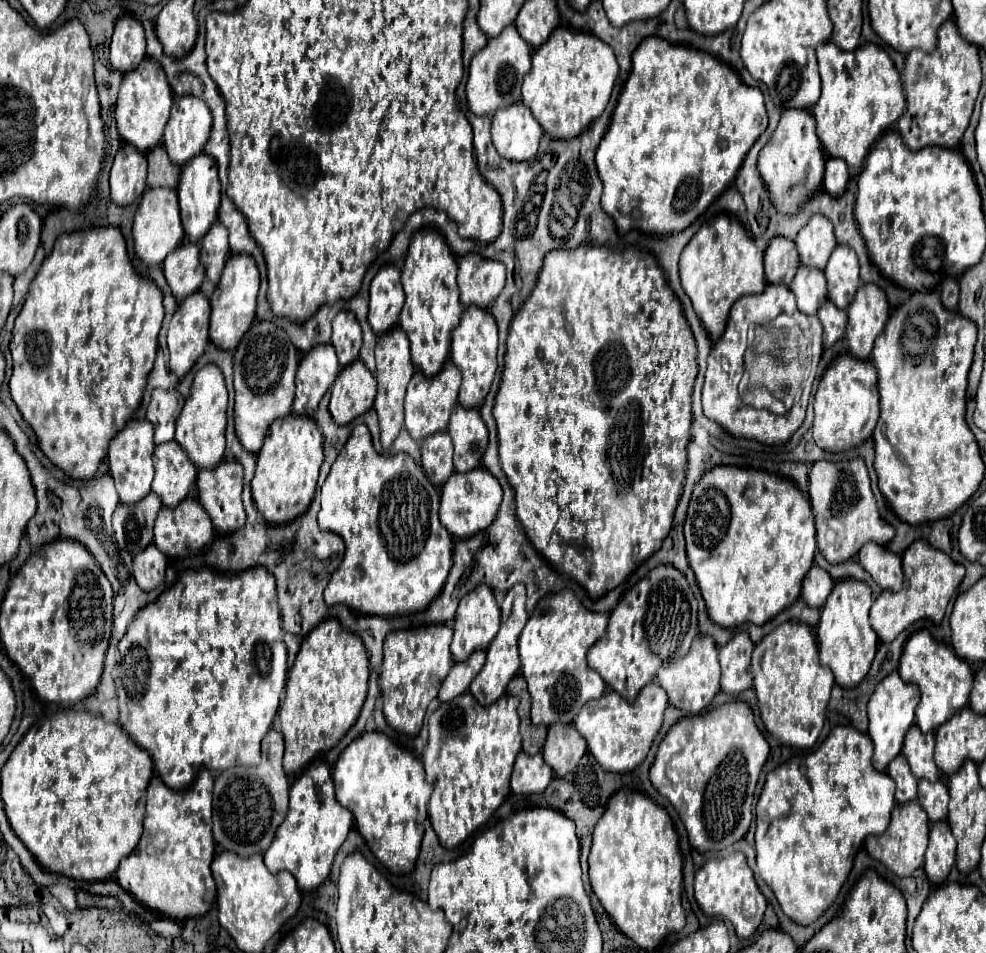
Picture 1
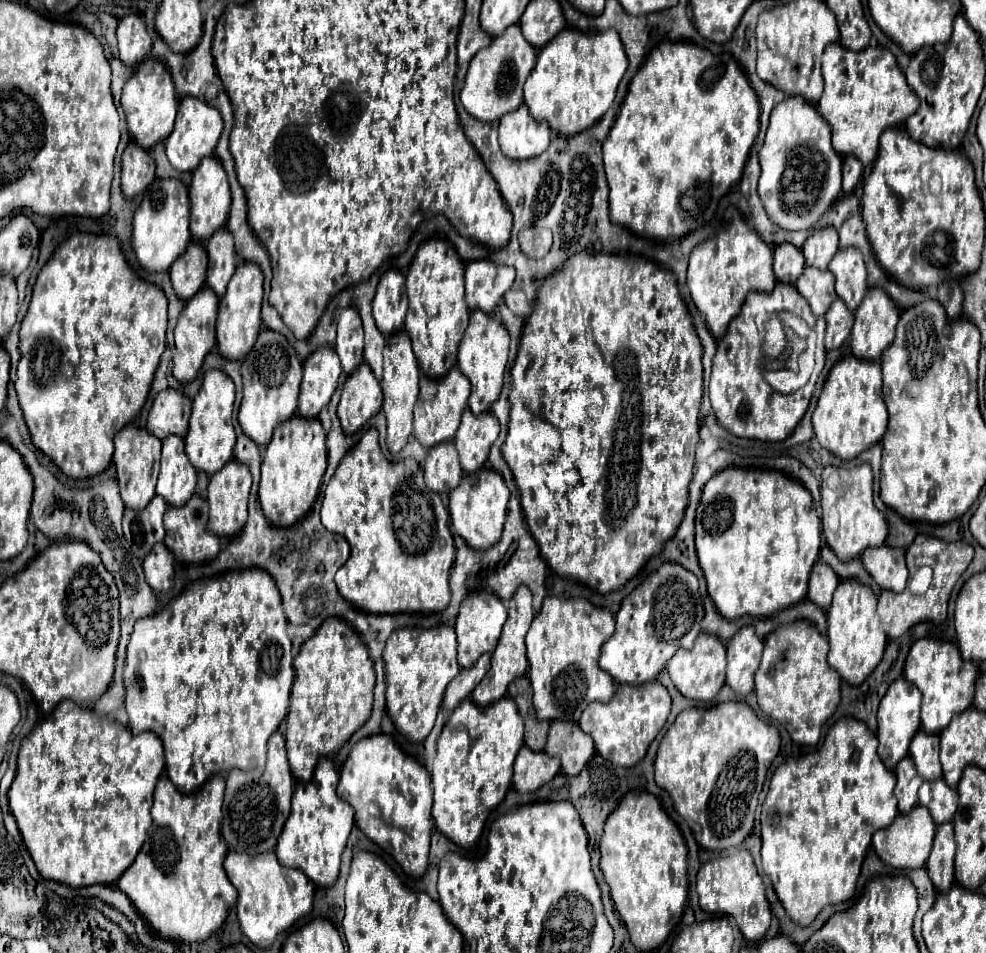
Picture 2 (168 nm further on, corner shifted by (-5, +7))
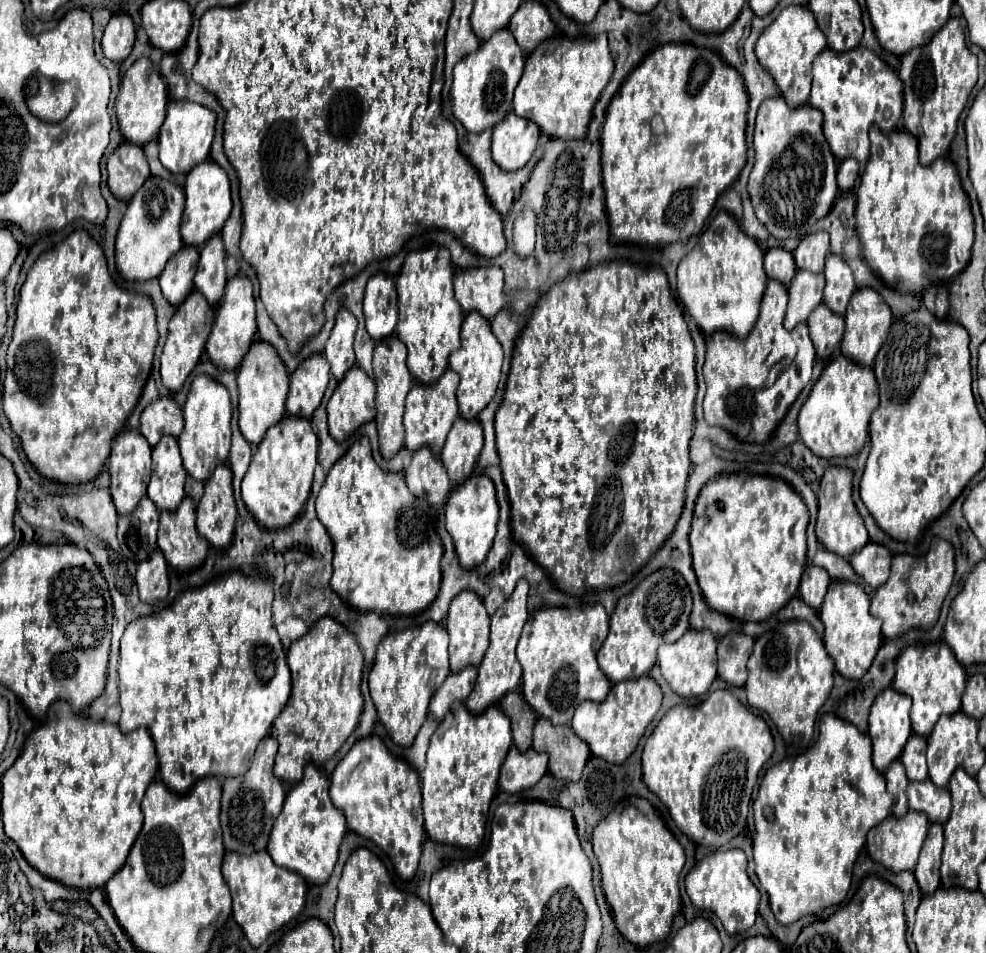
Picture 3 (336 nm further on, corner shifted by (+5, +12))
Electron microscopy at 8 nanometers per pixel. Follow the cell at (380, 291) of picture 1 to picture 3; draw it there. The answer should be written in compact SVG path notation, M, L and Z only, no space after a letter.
M374 274L366 284L364 294L364 316L366 330L374 340L386 338L396 328L398 302L396 284L388 274Z

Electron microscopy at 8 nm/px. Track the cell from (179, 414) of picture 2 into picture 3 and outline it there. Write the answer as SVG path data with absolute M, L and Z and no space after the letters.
M170 396L154 400L144 408L140 416L140 432L150 442L150 446L156 446L164 434L176 438L182 426L184 426L182 408Z

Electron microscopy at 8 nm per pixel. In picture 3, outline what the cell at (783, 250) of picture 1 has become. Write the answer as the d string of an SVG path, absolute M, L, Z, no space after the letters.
M784 248L768 250L764 256L764 270L766 270L768 278L774 278L774 280L782 282L784 286L788 286L788 282L792 280L794 272L796 272L792 252L788 252Z

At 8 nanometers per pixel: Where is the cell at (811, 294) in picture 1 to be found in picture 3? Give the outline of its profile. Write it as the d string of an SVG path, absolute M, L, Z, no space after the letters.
M796 270L796 278L792 278L788 286L790 302L784 320L784 326L788 326L788 330L808 320L810 312L822 302L822 290L824 290L824 274Z

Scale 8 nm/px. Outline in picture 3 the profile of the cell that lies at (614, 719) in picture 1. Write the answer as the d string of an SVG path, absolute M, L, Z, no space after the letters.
M642 676L636 680L620 682L610 688L610 694L604 702L584 700L574 712L572 728L590 746L590 752L594 756L604 758L606 762L622 764L636 750L646 726L652 722L652 718L658 712L660 702L662 702L662 692L654 678Z

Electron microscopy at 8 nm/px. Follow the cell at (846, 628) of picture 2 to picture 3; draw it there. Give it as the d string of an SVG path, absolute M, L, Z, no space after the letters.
M832 582L828 588L828 594L820 608L820 620L824 622L824 646L828 650L828 656L834 658L836 670L844 678L862 678L868 672L868 666L872 664L880 644L880 622L870 616L870 598L864 592L860 584L852 582Z

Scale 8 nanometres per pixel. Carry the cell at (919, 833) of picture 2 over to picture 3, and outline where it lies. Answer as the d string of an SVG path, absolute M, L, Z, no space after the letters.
M910 810L904 818L896 818L896 816L886 818L884 822L880 822L878 826L874 826L868 832L866 848L868 848L870 858L880 862L880 864L884 864L886 868L890 868L894 872L914 870L918 854L920 854L920 848L922 848L922 842L924 842L926 832L928 832L928 826L930 826L928 818L924 818L924 814L914 812L914 810Z

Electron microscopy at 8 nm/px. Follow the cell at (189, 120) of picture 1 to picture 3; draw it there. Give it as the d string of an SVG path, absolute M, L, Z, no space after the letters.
M172 100L166 110L166 120L160 128L158 146L160 146L160 162L170 172L186 174L196 166L198 162L204 162L210 154L210 144L214 138L214 124L216 114L208 110L206 106L200 106L196 102L176 102Z

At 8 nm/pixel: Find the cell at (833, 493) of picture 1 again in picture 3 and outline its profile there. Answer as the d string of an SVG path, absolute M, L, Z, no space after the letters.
M830 466L824 470L824 476L820 480L820 490L818 490L818 522L816 522L816 536L820 544L834 552L840 554L842 558L850 558L860 546L868 544L868 532L866 526L856 512L854 500L852 500L852 480L854 472L846 466Z

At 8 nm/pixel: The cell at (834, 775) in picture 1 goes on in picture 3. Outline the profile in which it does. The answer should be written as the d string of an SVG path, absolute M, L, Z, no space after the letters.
M822 714L820 736L814 746L796 757L789 757L766 770L754 800L754 862L760 886L768 892L770 908L784 926L826 906L840 904L850 888L852 868L866 843L868 830L882 822L892 810L892 794L886 790L884 776L872 764L872 744L868 734L840 720Z

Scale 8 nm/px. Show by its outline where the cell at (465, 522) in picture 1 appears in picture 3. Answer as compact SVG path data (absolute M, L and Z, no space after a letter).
M472 474L472 478L466 478L464 484L456 486L450 492L446 502L446 530L454 540L458 560L464 568L474 568L486 560L486 554L494 542L496 524L498 524L498 502L496 502L496 490L488 476Z

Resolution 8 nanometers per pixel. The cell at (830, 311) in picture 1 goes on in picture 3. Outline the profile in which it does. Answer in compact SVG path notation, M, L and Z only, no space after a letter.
M820 304L816 306L816 310L812 310L808 318L808 326L810 326L810 336L818 356L830 358L844 334L844 318L828 310L828 306Z

